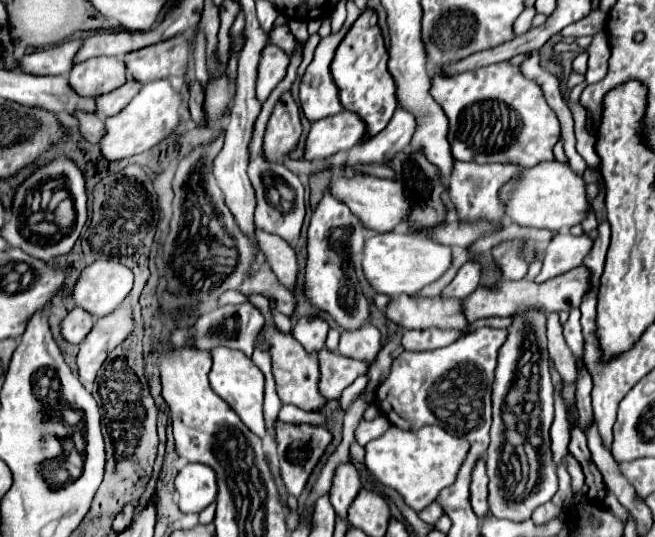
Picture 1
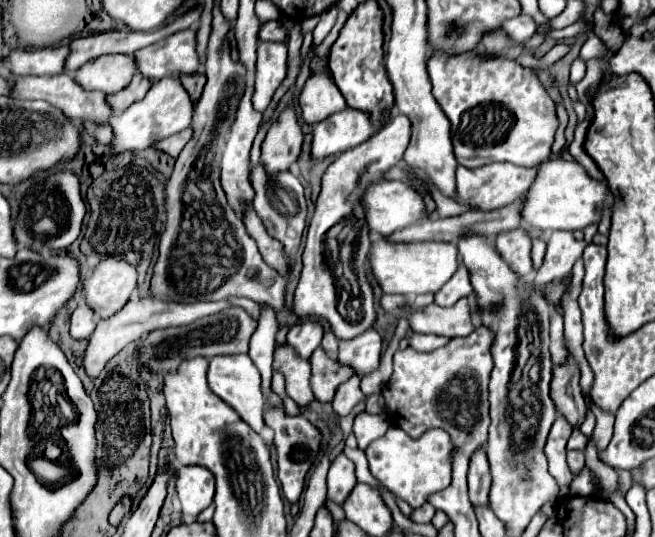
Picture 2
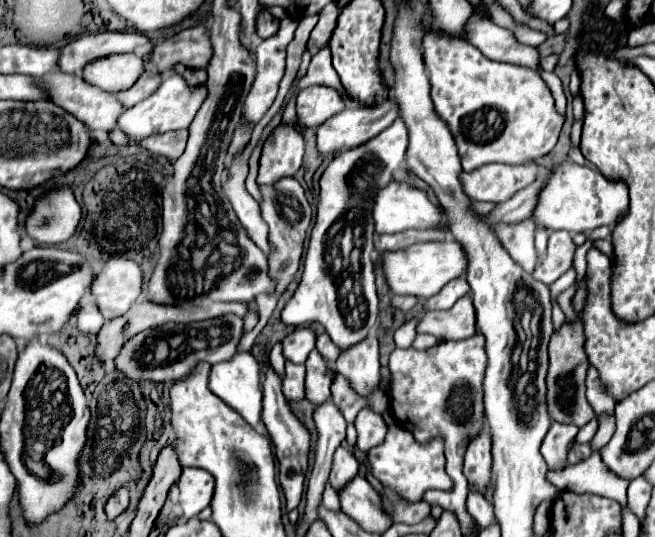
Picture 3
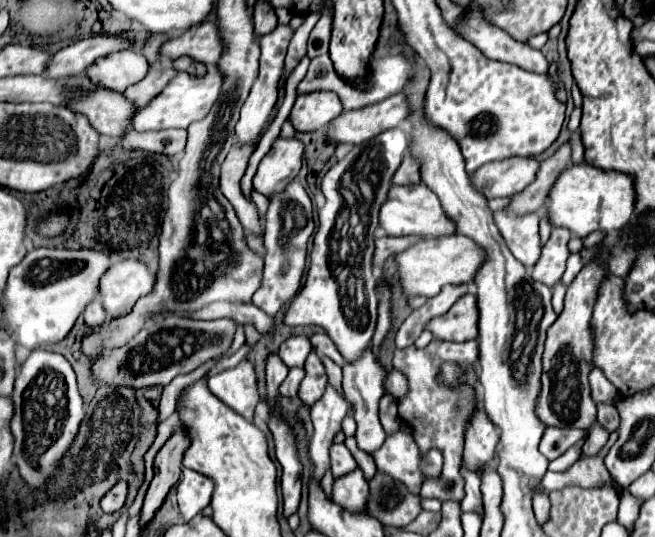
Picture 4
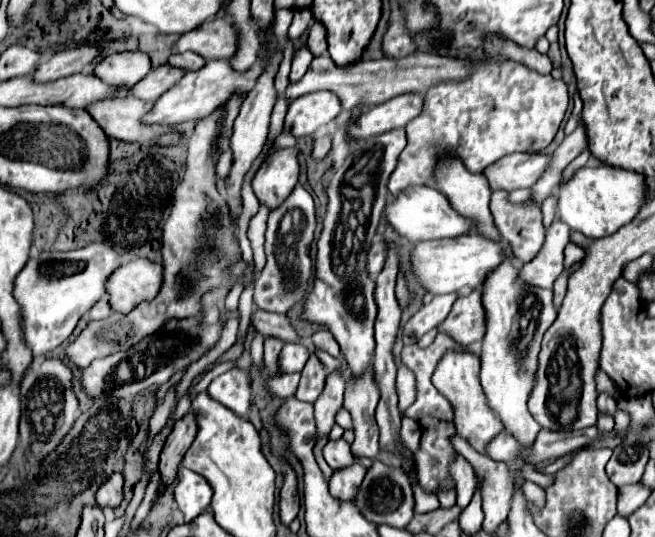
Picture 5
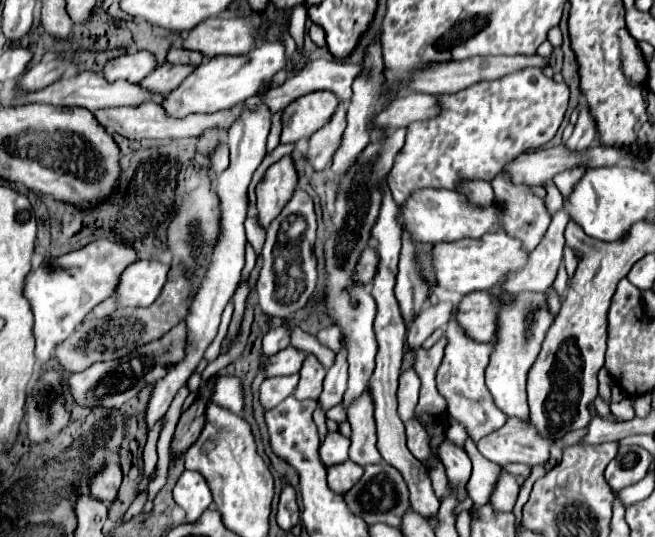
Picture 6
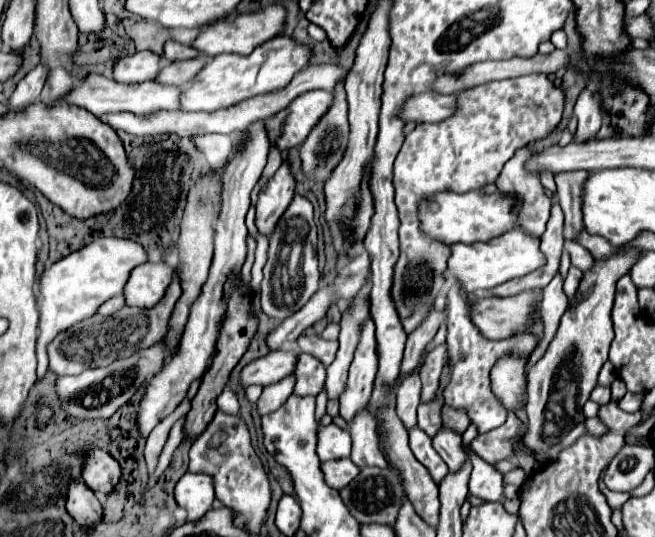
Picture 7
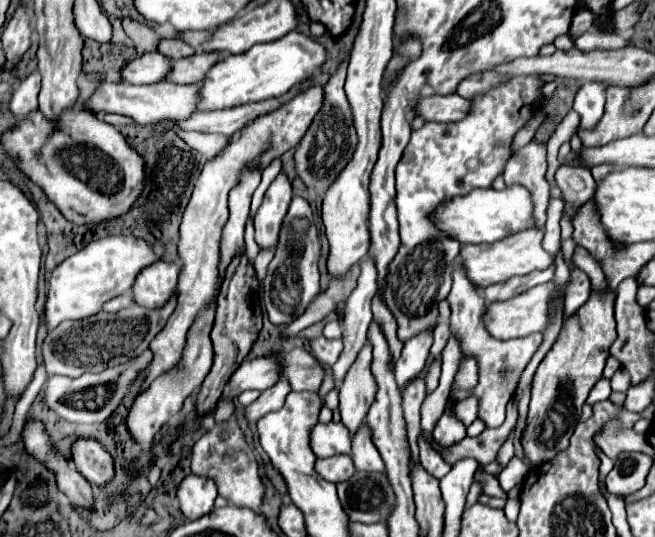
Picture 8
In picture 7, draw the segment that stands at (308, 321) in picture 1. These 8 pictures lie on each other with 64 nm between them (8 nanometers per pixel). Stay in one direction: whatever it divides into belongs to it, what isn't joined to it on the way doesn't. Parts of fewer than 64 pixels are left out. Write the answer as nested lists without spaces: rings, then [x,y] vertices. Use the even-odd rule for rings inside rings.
[[[276,350],[276,352],[268,352],[266,356],[250,362],[242,374],[240,380],[244,386],[250,384],[272,384],[274,380],[282,380],[286,376],[290,376],[296,368],[298,362],[298,354],[296,352],[284,352],[284,350]]]

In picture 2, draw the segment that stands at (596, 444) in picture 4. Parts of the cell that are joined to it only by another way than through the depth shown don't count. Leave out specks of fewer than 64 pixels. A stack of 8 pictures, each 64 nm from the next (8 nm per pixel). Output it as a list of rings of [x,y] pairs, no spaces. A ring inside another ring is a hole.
[[[570,450],[568,452],[568,466],[570,466],[570,472],[572,474],[578,474],[584,468],[584,452]]]

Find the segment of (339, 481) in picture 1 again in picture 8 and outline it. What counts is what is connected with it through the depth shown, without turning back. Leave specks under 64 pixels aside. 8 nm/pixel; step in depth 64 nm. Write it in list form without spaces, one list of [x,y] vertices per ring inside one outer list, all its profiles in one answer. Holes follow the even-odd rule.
[[[316,424],[312,428],[312,450],[320,458],[330,458],[336,454],[350,454],[350,432],[344,424]]]

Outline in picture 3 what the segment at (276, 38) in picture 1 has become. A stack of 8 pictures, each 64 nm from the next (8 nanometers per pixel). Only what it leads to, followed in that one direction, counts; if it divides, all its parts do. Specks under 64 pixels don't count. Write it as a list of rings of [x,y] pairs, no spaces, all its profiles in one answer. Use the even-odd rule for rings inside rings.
[[[260,12],[258,22],[256,22],[256,32],[262,40],[274,36],[278,32],[278,20],[274,16],[270,16],[268,12]]]

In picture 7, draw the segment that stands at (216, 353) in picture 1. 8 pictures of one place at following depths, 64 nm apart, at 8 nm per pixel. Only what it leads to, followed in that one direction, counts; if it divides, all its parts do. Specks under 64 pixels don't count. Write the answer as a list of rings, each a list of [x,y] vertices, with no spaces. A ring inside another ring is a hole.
[[[224,388],[222,394],[220,394],[218,400],[216,400],[216,406],[218,406],[222,412],[226,412],[226,414],[238,414],[240,404],[238,404],[236,392],[232,392],[230,388]]]

